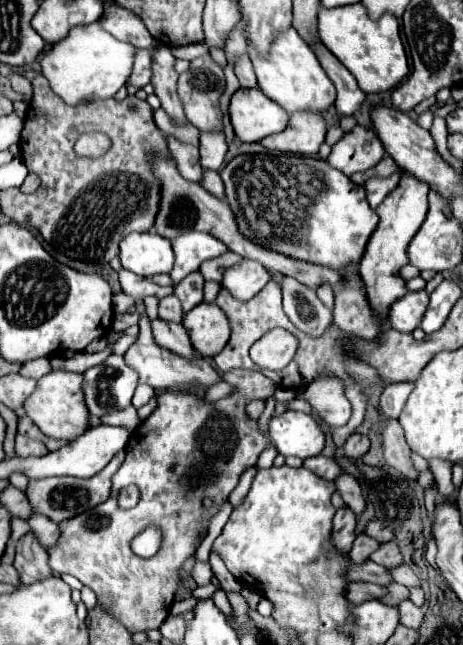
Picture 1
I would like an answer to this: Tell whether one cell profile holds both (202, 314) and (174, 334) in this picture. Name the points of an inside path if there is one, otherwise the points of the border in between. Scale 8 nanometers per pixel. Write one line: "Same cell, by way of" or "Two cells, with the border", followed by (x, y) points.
Two cells, with the border (182, 324), (183, 327), (185, 327), (185, 329), (188, 331), (189, 337), (191, 338), (191, 343), (193, 344), (195, 351), (197, 351), (198, 356)

